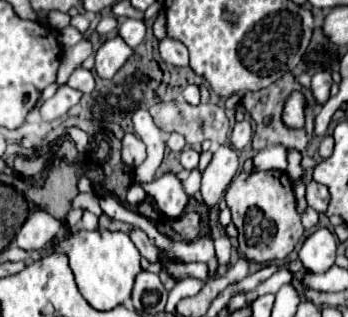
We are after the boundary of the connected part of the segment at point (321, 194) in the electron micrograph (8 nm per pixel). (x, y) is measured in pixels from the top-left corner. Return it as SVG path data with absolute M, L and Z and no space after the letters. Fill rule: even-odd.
M309 181L307 183L307 203L309 207L313 207L317 213L325 213L327 211L327 203L329 203L329 189L317 181Z

